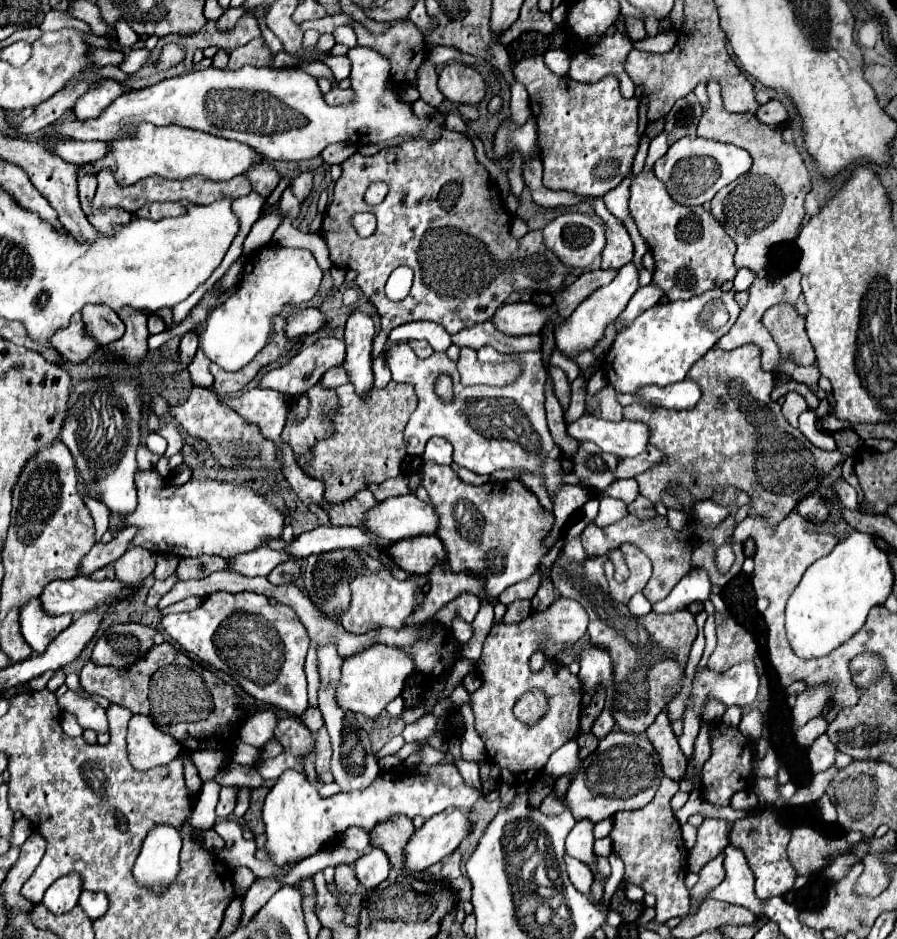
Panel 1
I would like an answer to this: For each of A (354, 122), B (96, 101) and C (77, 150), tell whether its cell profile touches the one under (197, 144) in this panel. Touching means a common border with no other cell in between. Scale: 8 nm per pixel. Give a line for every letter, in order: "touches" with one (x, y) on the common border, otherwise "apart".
A: touches (204, 132)
B: apart
C: touches (105, 156)

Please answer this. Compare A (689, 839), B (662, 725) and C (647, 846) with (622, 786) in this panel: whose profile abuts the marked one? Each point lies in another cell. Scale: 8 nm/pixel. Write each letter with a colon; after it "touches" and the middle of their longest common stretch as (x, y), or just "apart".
A: apart
B: touches (657, 754)
C: touches (641, 806)

